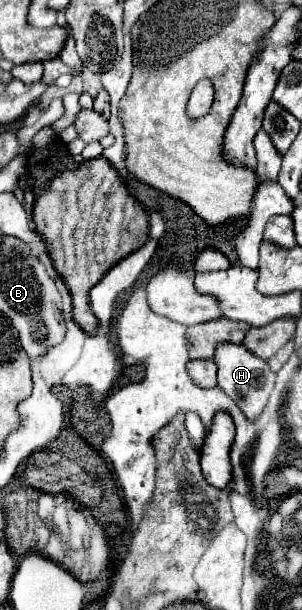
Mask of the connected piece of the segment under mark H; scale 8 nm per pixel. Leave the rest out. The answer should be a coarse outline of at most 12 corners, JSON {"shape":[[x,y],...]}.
{"shape":[[244,345],[216,347],[218,387],[256,419],[274,371]]}

